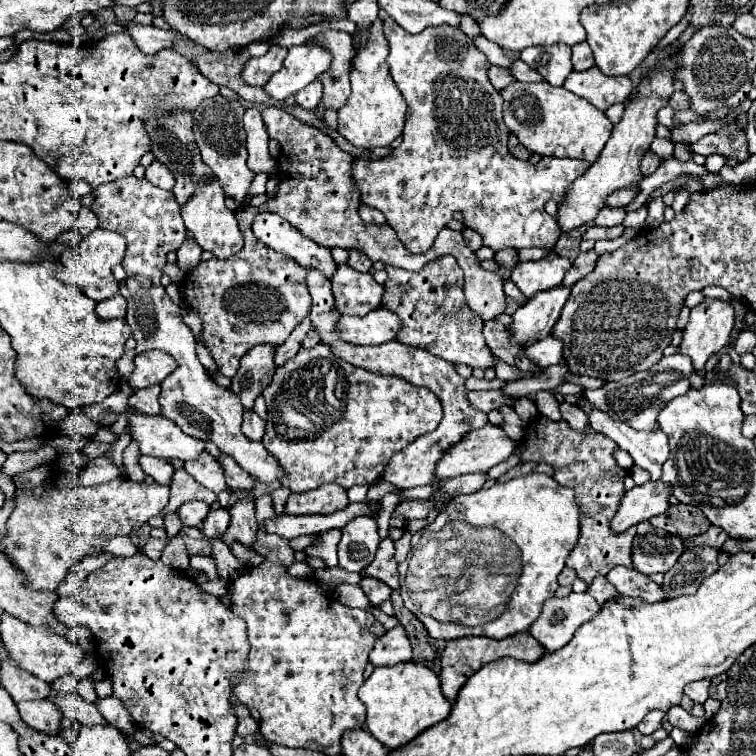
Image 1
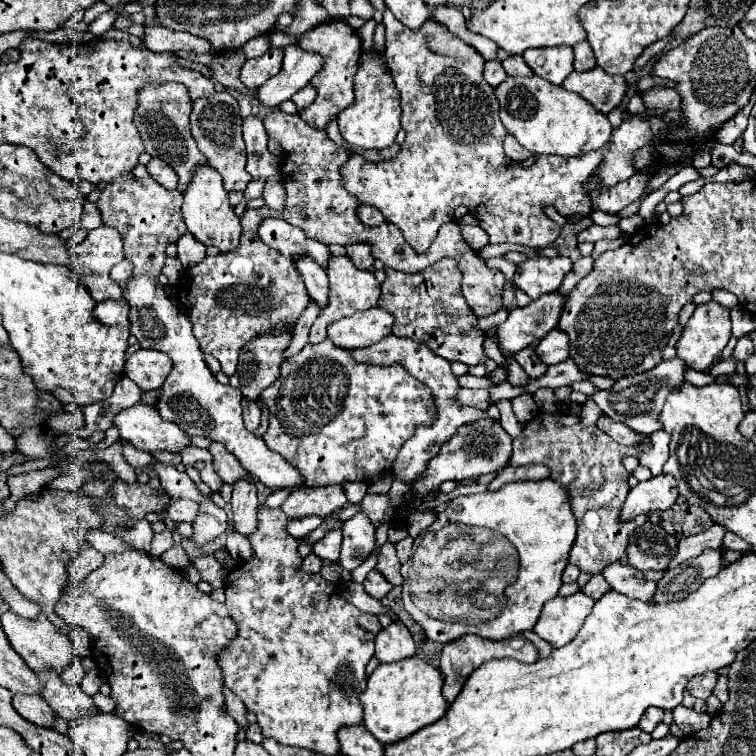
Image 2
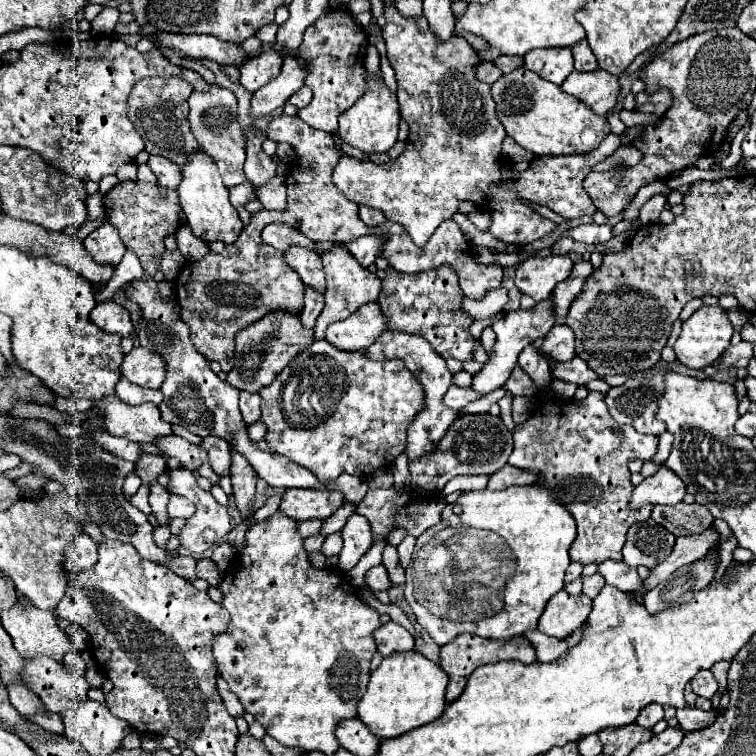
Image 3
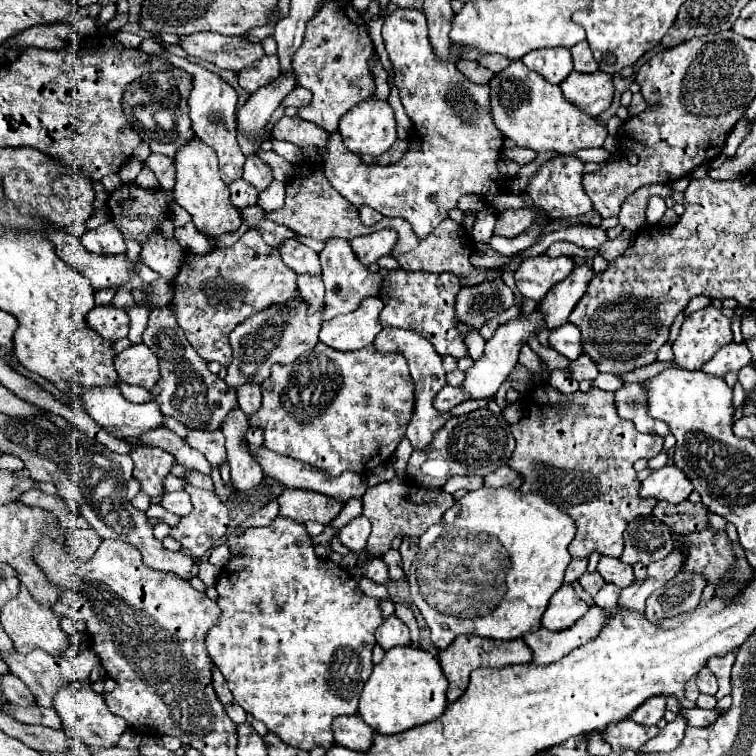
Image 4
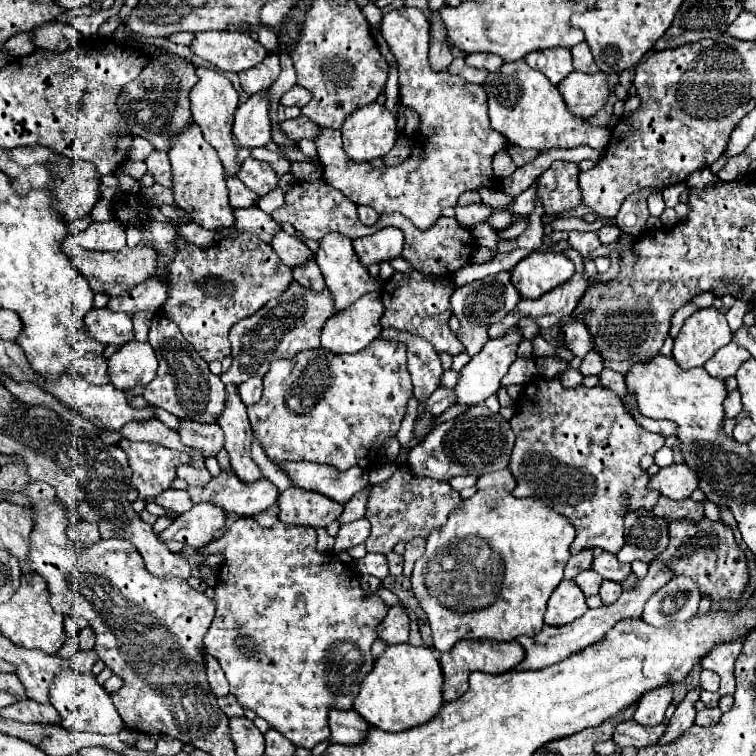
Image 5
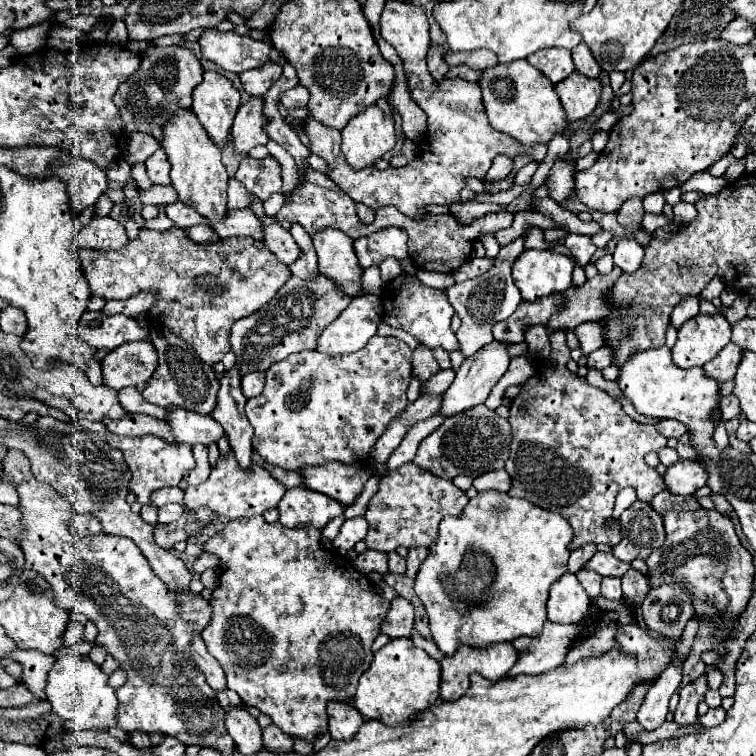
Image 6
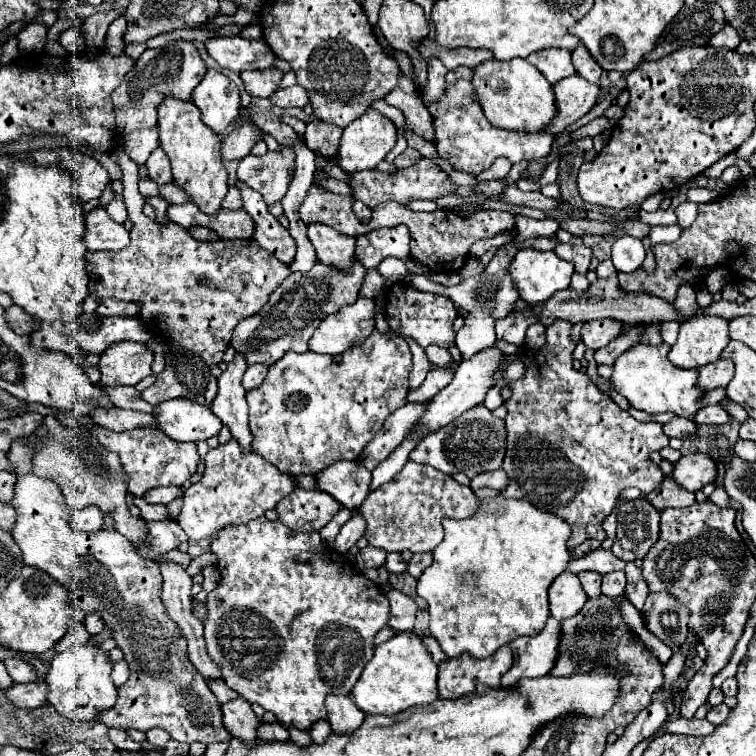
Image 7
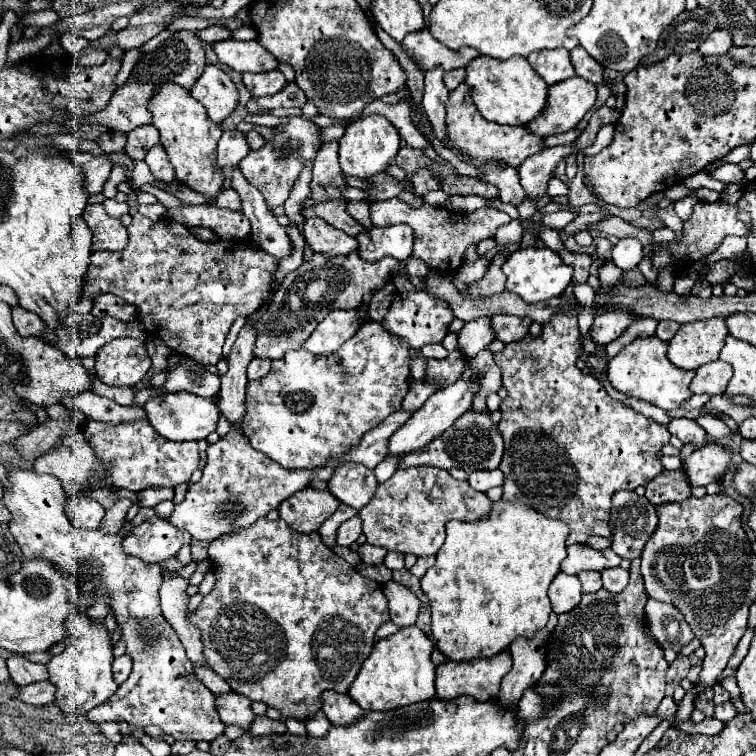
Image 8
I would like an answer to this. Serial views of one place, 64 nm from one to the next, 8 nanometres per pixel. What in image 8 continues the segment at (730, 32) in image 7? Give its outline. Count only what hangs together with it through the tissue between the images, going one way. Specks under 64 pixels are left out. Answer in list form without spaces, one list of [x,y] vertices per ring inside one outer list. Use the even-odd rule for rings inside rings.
[[[716,30],[708,36],[706,42],[702,42],[700,52],[702,54],[724,54],[728,52],[728,48],[732,48],[732,36],[724,30]]]

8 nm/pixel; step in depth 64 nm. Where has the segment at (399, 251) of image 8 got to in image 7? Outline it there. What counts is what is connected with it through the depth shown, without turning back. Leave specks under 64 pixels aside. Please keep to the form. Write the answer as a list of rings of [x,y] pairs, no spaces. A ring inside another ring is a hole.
[[[404,226],[372,230],[356,238],[356,258],[364,268],[376,268],[388,256],[408,260],[410,258],[408,242],[410,232]]]

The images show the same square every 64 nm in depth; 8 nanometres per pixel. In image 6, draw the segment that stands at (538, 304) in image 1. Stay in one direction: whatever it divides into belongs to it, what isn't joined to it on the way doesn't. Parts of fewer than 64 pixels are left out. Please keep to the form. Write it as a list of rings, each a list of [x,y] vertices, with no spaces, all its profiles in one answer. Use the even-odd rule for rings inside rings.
[[[494,340],[488,346],[480,348],[474,356],[466,358],[466,362],[458,368],[452,386],[444,392],[440,414],[442,416],[454,416],[458,412],[464,412],[464,410],[476,406],[476,404],[482,404],[488,398],[488,394],[492,392],[492,388],[498,384],[498,380],[504,376],[504,372],[508,370],[508,364],[510,364],[508,344],[498,342],[498,340]]]

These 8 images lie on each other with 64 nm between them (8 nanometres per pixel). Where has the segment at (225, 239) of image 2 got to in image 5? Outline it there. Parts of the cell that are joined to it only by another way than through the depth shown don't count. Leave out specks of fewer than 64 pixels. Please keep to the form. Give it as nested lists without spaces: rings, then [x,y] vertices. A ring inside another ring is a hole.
[[[190,124],[180,136],[172,138],[172,148],[168,156],[172,162],[172,178],[174,178],[172,192],[174,192],[176,204],[182,210],[186,210],[196,224],[200,224],[206,230],[232,228],[236,218],[232,216],[234,208],[228,202],[224,168],[220,164],[218,152],[204,140],[196,124]]]

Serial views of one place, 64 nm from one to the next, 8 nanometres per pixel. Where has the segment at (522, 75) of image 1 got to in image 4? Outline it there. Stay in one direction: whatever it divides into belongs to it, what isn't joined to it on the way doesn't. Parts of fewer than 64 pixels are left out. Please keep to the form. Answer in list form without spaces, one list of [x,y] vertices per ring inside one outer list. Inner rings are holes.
[[[484,54],[478,62],[486,68],[490,68],[492,72],[502,72],[504,68],[508,68],[512,64],[512,60],[508,60],[506,56],[500,56],[500,54]]]

